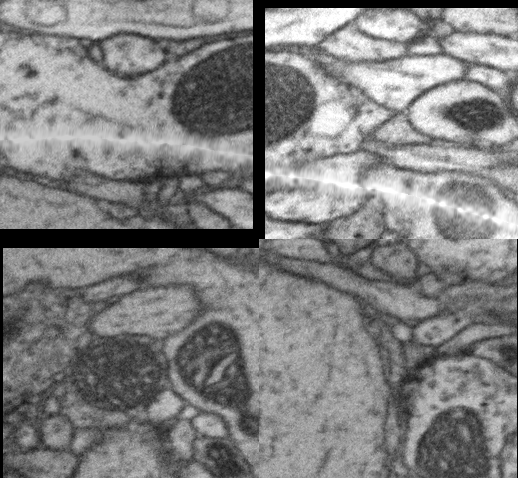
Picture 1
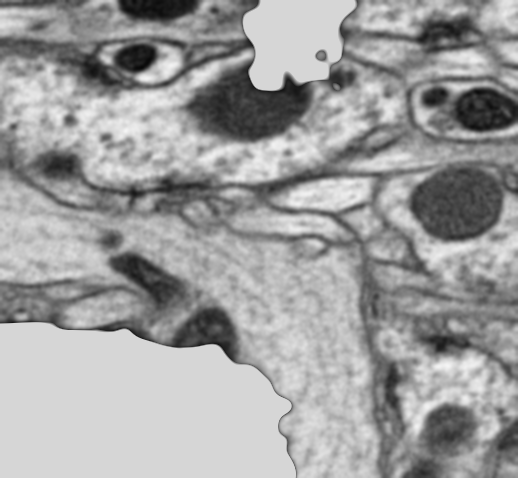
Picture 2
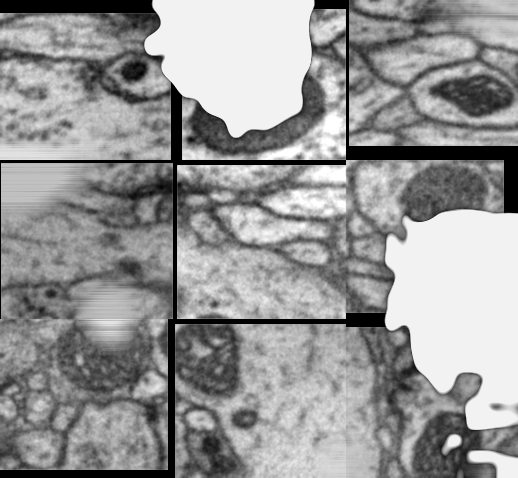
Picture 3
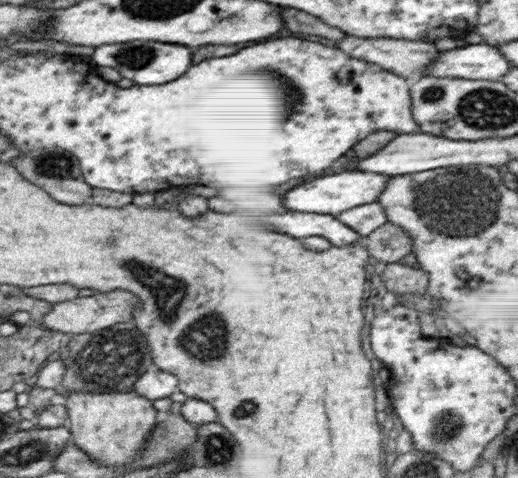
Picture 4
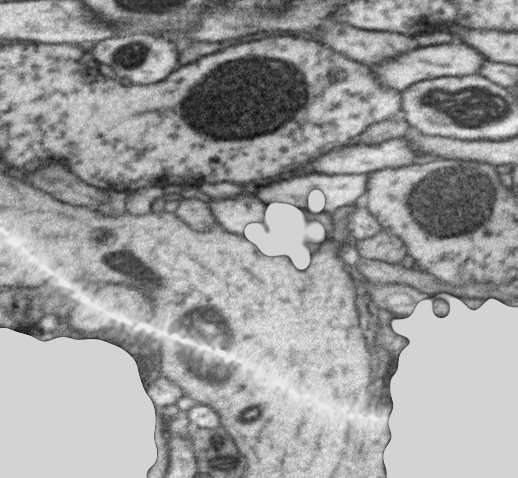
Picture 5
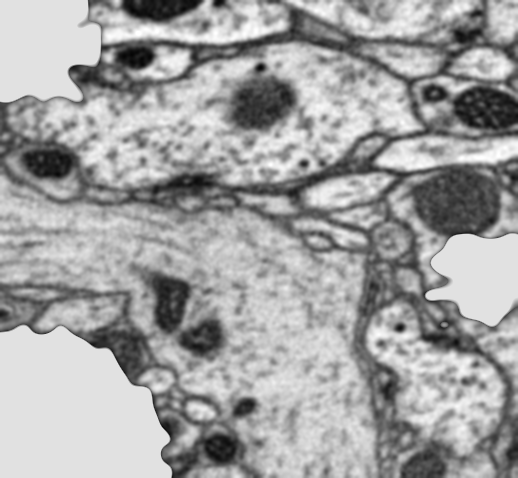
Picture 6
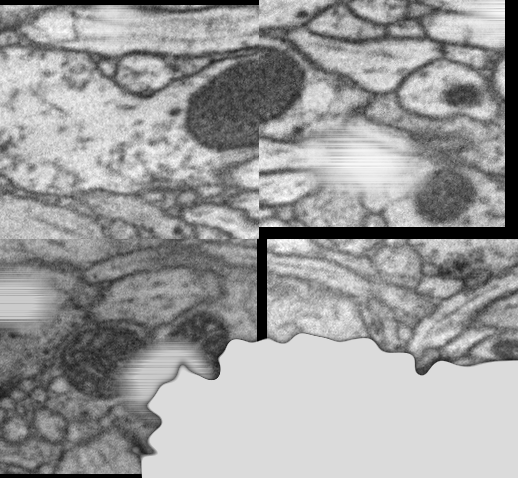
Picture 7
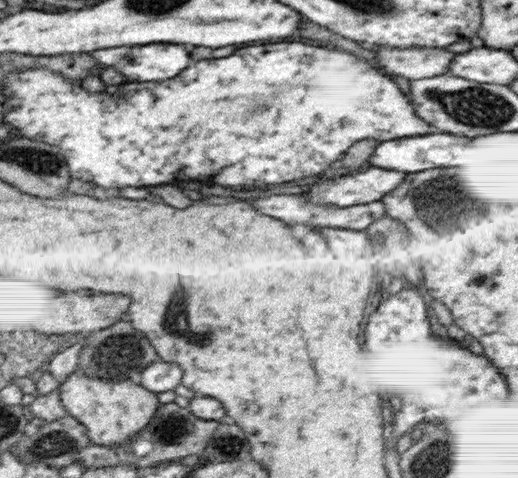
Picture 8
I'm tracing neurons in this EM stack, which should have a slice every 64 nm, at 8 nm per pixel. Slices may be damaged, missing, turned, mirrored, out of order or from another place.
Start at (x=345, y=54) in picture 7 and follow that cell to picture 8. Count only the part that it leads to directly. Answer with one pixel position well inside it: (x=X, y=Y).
(x=487, y=66)

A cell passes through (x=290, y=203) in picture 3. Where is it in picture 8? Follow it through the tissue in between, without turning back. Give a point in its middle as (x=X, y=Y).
(x=354, y=190)

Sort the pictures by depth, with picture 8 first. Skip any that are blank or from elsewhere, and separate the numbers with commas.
8, 6, 4, 2, 5, 3, 1, 7

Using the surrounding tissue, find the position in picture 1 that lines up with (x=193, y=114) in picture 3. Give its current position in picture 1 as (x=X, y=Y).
(x=172, y=93)

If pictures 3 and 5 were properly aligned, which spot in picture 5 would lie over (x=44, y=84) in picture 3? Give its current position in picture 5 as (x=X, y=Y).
(x=40, y=69)

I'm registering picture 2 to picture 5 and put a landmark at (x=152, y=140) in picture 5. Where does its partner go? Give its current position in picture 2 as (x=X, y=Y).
(x=158, y=143)

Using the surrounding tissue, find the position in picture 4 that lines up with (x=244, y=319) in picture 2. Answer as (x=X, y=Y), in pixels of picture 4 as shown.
(x=244, y=319)

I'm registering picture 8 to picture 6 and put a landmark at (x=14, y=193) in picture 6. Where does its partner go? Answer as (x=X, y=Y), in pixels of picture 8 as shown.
(x=7, y=194)

